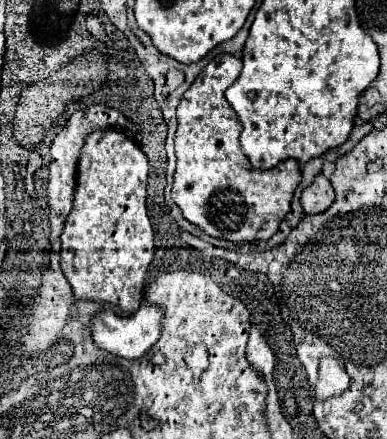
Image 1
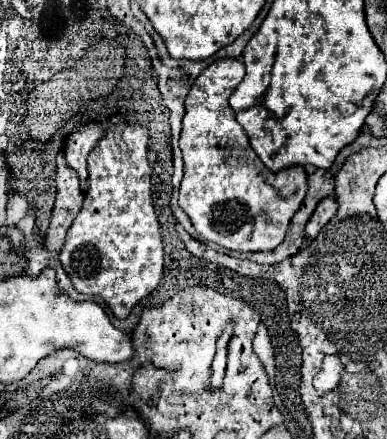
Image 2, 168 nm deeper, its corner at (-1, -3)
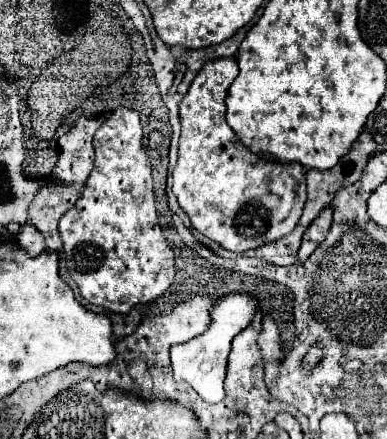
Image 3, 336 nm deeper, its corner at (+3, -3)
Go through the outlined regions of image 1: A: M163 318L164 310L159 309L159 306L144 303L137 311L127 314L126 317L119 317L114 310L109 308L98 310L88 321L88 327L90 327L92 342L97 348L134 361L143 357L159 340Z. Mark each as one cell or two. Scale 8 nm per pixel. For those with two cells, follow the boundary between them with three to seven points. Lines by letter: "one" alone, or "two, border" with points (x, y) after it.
A: one

